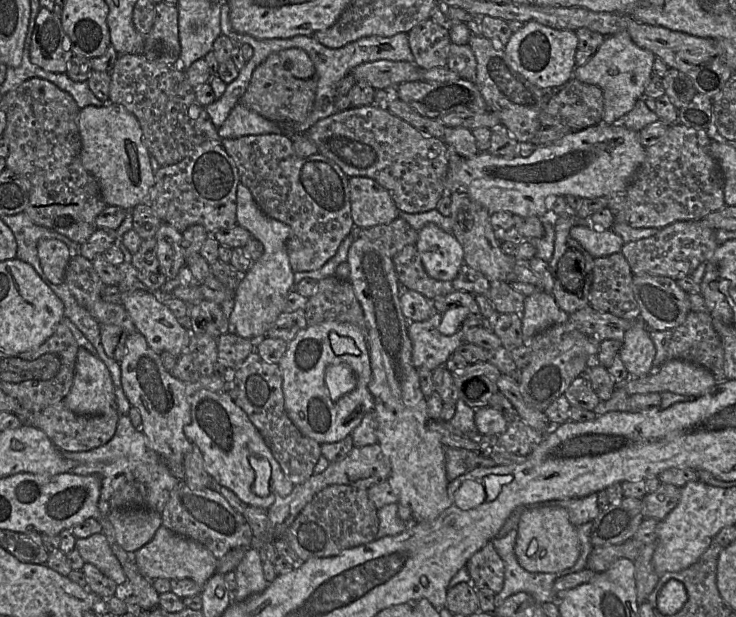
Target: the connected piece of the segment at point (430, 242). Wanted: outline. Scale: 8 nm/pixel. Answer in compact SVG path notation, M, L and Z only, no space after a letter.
M427 224L419 230L415 247L424 269L433 279L453 280L465 265L461 244L435 224Z

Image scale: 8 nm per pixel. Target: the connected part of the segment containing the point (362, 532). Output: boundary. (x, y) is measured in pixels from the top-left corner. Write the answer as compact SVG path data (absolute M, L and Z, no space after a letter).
M330 485L317 493L298 514L292 525L285 531L283 539L296 553L298 560L326 558L339 555L345 550L376 540L379 529L378 509L369 499L367 489L351 485Z

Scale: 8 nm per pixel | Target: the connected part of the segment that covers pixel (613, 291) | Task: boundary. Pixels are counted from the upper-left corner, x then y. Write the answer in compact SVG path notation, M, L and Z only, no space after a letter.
M621 253L594 259L589 306L626 320L640 320L633 292L633 272Z

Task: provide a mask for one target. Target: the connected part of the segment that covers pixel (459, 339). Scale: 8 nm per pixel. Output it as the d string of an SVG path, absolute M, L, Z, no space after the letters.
M460 309L434 312L422 322L410 322L408 335L412 343L412 363L416 369L434 370L445 366L454 351L464 344L465 328Z

